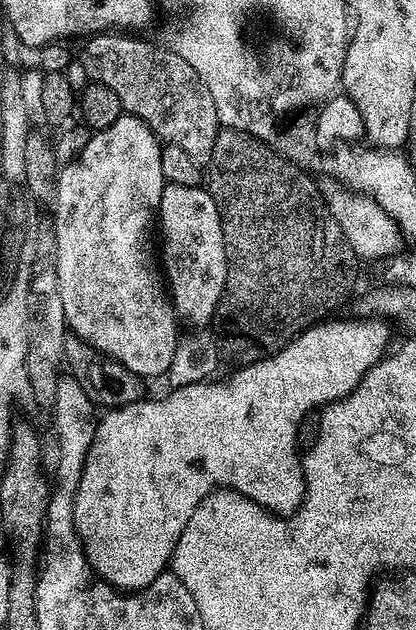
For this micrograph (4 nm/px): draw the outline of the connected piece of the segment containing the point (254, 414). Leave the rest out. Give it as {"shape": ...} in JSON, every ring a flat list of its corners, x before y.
{"shape":[[385,318,335,319,333,322,325,324,325,328,307,330,307,334,300,336,297,344,292,344,289,347,289,352,285,352,282,356,275,354,268,357,266,361,260,360,254,364,238,367,237,373,227,377,226,380,210,378,204,383,173,388,167,391,169,393,166,396,161,396,158,400,142,398,122,408,108,409,104,413,105,416,102,415,97,421,95,438,89,447,77,492,73,495,73,521,77,527,77,534,81,538,81,545,85,547,85,558,89,567,105,583,126,594,136,594,142,588,151,586,151,582,155,582,155,578,159,578,162,572,170,567,173,551,179,542,179,534,183,534,183,526,187,526,187,518,191,518,191,514,195,514,198,506,212,492,218,490,232,490,243,494,275,516,286,518,292,516,305,503,305,465,296,442,297,424,309,412,324,409,326,406,334,404,336,400,342,400,345,396,351,395,357,389,365,372,380,362,390,347,390,345,388,346,389,324,390,321]]}

